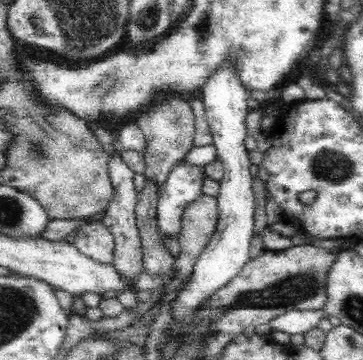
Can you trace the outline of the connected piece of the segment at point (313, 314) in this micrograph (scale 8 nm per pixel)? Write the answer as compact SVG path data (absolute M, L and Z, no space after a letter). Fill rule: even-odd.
M288 310L274 319L268 321L270 331L281 331L288 335L296 335L296 333L306 333L310 329L317 327L318 322L326 317L324 310Z

